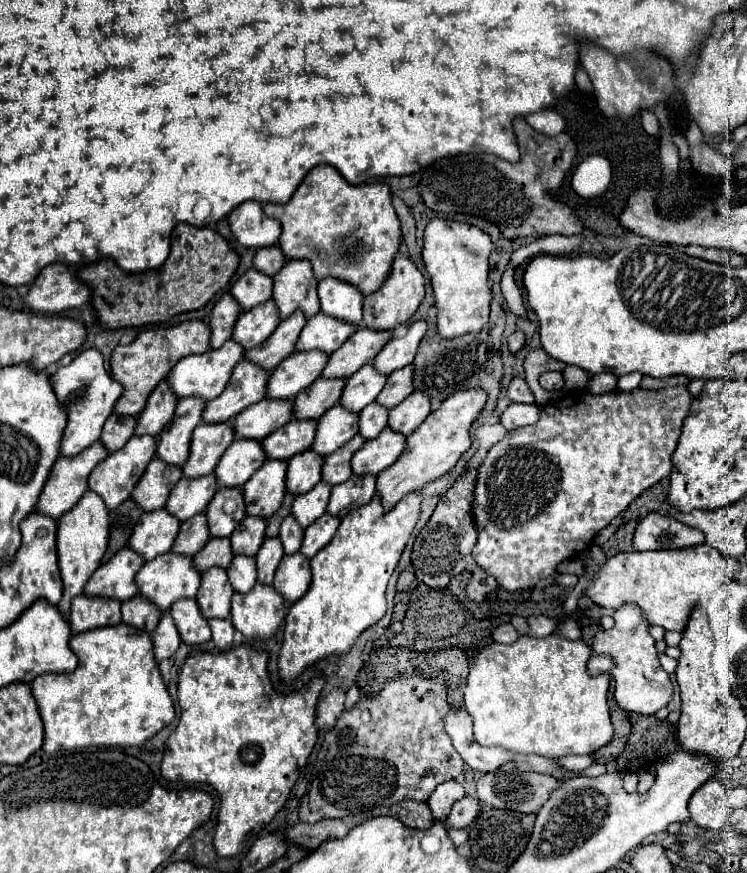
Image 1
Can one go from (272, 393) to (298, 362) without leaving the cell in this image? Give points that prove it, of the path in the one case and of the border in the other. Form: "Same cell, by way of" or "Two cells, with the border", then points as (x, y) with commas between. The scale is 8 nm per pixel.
Same cell, by way of (293, 385)

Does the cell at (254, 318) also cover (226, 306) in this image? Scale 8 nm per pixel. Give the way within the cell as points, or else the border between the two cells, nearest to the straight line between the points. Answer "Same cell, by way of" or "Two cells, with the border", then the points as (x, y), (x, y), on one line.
Two cells, with the border (232, 338), (235, 323), (237, 322), (239, 315), (244, 310)

